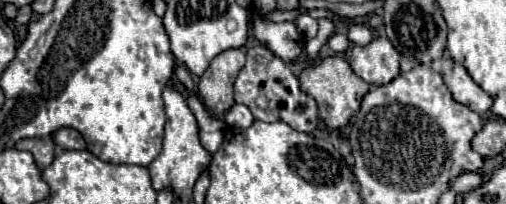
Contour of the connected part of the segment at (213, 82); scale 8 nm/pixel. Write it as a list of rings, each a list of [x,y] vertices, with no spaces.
[[[228,50],[228,54],[218,54],[202,74],[198,82],[198,96],[214,116],[228,112],[234,104],[232,86],[244,62],[242,50]]]

